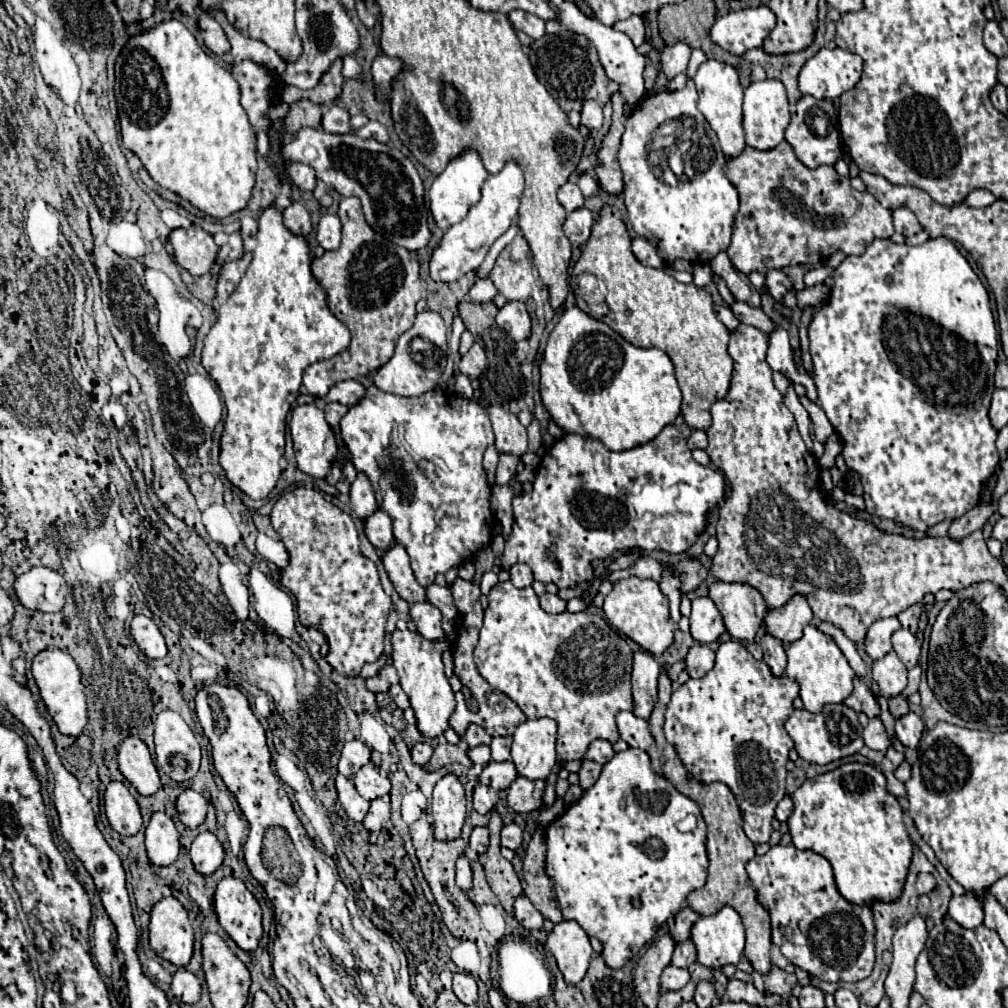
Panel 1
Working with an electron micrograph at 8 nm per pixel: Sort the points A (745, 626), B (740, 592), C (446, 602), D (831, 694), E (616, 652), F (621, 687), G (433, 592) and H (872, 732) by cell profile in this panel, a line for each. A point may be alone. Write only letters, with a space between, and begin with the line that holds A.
A B
C G
D
E F
H

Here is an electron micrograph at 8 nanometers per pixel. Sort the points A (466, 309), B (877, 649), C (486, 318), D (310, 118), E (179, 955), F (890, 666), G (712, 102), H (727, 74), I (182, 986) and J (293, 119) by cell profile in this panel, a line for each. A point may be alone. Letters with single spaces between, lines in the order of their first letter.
A C
B
D J
E
F
G H
I

